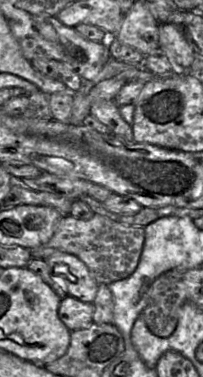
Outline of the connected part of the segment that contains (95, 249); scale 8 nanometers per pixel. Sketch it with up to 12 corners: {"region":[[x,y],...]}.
{"region":[[61,217],[34,259],[75,255],[98,284],[136,270],[144,227]]}

